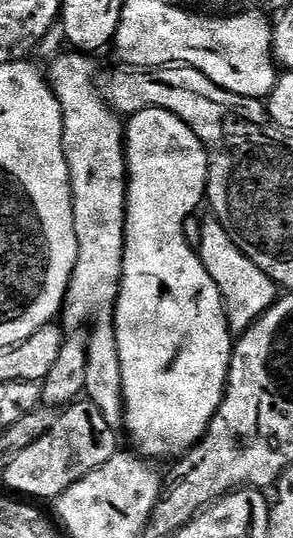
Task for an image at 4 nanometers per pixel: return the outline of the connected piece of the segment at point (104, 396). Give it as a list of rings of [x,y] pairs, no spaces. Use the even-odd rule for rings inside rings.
[[[59,53],[49,60],[48,86],[54,91],[58,98],[58,104],[62,110],[62,128],[64,129],[64,157],[68,161],[68,173],[70,174],[70,188],[72,189],[72,205],[74,206],[74,228],[76,229],[76,241],[78,242],[78,256],[74,272],[70,278],[70,284],[66,290],[66,300],[62,303],[60,312],[60,323],[66,329],[78,329],[81,323],[94,323],[94,328],[88,331],[88,367],[86,369],[85,398],[104,413],[104,421],[112,425],[112,429],[118,433],[124,427],[124,408],[122,406],[122,374],[120,373],[120,361],[118,360],[118,343],[114,340],[114,304],[118,302],[118,284],[122,281],[122,266],[124,265],[124,245],[126,244],[126,152],[124,150],[124,123],[115,112],[111,111],[98,94],[96,86],[96,70],[89,54],[86,53]]]

